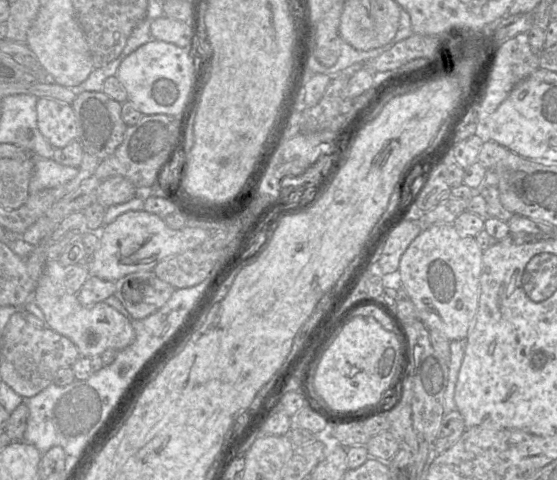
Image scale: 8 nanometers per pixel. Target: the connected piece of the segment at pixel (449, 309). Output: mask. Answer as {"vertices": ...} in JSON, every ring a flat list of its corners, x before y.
{"vertices":[[434,224,423,227,401,256,396,273,397,282,403,286,413,301,420,319,428,329,437,329,450,341,466,340,475,319,480,295,482,254,475,237,462,237,453,224]]}

